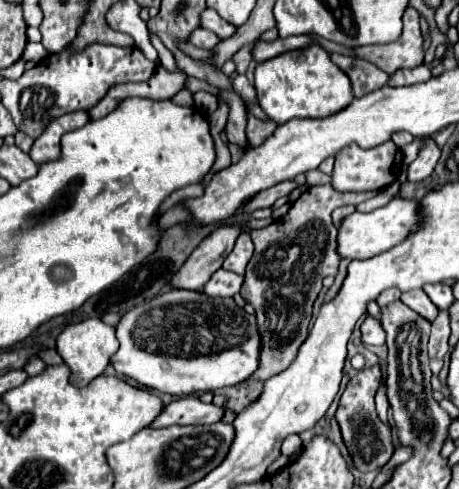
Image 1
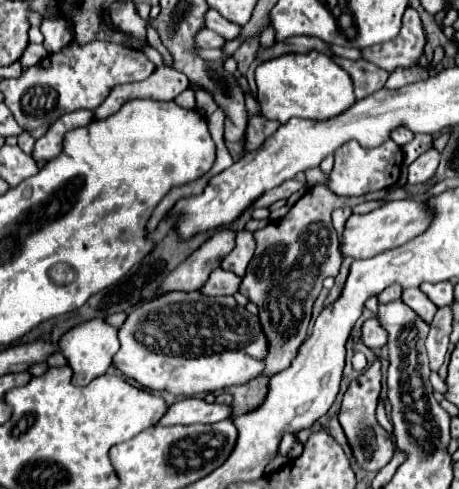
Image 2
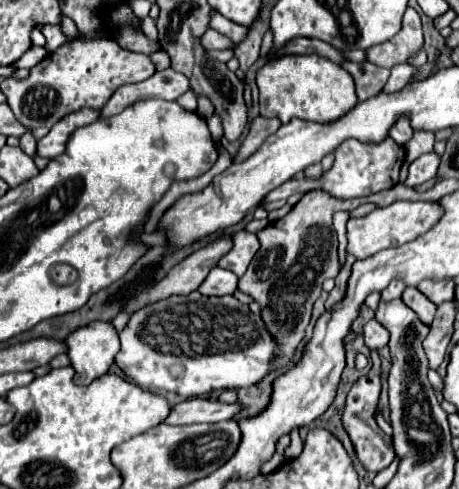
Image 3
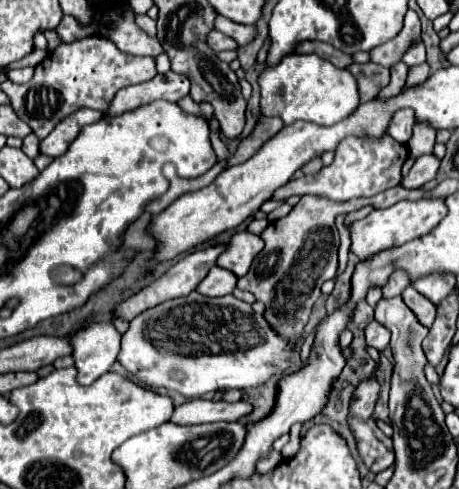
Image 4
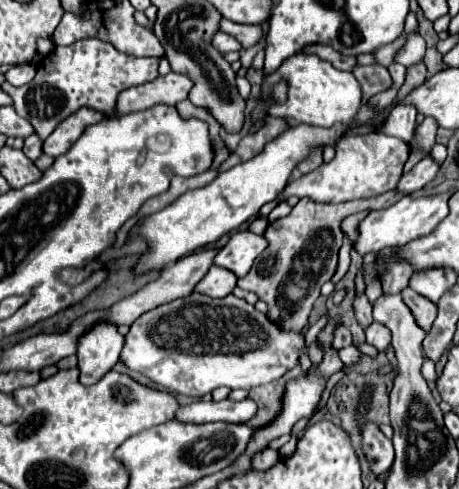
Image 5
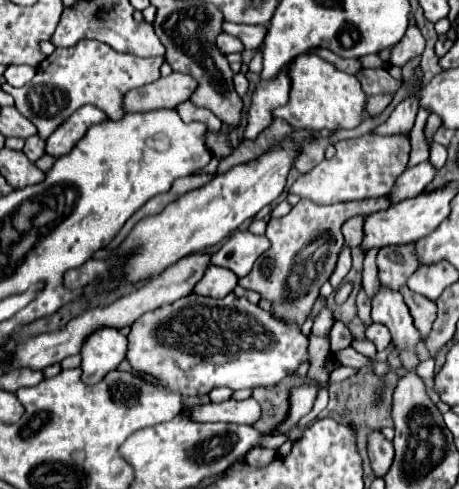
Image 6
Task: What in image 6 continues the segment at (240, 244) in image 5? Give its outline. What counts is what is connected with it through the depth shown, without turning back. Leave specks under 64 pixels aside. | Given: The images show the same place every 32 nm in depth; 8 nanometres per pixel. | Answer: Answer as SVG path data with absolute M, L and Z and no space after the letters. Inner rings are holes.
M238 230L228 238L228 242L216 254L212 254L212 264L228 268L238 278L242 278L252 270L256 258L268 248L270 244L266 236L256 236L252 232Z

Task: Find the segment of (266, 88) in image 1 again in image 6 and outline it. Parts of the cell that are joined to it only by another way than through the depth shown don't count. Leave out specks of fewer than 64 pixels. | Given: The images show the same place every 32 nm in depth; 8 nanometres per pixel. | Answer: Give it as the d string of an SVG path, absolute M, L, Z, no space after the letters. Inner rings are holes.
M316 54L296 56L288 64L286 72L292 82L290 100L284 106L274 108L272 114L276 118L284 118L292 128L310 128L310 130L322 130L322 128L334 130L338 126L356 128L364 120L366 96L356 76L336 70L332 64L318 58Z

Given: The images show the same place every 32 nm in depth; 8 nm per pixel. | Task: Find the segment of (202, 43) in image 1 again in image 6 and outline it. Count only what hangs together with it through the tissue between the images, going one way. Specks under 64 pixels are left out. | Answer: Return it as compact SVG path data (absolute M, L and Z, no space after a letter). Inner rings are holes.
M224 32L218 34L216 46L220 48L222 54L228 54L228 52L242 52L242 50L244 50L244 46L242 46L242 42L240 42L238 38L234 38L234 36L230 36L230 34L224 34Z

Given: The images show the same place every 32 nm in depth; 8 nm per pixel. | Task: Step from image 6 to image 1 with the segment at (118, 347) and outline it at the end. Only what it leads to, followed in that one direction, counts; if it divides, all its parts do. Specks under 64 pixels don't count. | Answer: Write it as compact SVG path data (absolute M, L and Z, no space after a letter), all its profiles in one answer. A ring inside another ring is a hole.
M86 318L82 322L70 324L56 338L56 350L62 356L64 364L70 368L70 384L74 386L84 386L92 378L100 376L106 370L108 360L116 352L116 348L118 348L118 340L114 336L114 328L106 326L100 318Z

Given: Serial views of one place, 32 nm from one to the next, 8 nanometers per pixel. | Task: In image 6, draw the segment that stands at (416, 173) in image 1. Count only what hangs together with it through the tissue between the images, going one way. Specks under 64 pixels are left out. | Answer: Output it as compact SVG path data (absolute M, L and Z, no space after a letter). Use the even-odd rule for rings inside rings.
M430 160L420 162L416 166L412 166L410 170L406 170L400 180L396 180L396 188L392 188L390 196L392 196L392 204L404 200L404 198L412 198L418 196L434 178L436 168L432 166Z

